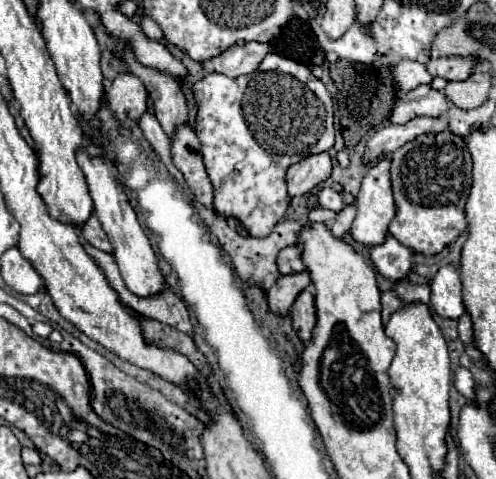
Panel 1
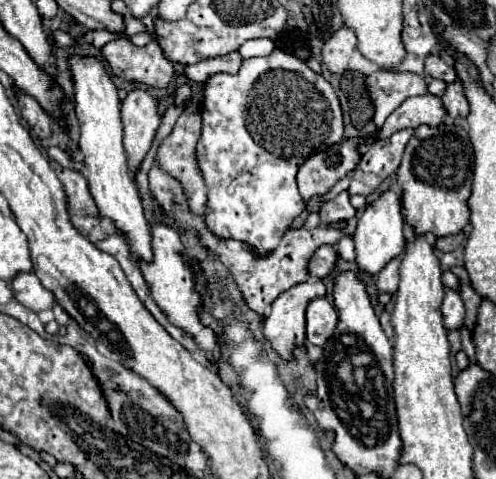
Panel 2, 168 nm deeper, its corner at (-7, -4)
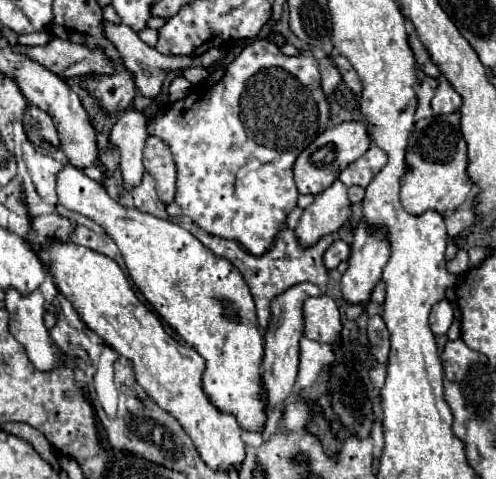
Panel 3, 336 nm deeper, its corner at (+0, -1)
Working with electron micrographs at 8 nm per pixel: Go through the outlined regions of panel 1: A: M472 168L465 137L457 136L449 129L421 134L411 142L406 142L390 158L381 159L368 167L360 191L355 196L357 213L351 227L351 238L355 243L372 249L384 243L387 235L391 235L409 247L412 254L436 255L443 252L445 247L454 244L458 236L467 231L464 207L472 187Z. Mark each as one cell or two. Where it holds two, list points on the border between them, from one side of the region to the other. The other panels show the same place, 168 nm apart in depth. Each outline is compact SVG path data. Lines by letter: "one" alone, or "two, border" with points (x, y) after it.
A: two, border (390, 158), (389, 177), (394, 202), (394, 214), (388, 225), (389, 234)

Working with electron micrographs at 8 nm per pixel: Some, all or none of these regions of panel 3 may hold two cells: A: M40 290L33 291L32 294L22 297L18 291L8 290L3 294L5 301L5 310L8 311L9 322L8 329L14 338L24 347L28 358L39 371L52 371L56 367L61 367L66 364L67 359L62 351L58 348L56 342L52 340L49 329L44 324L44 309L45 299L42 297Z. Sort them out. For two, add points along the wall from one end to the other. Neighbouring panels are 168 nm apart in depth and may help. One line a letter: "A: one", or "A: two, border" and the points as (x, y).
A: one

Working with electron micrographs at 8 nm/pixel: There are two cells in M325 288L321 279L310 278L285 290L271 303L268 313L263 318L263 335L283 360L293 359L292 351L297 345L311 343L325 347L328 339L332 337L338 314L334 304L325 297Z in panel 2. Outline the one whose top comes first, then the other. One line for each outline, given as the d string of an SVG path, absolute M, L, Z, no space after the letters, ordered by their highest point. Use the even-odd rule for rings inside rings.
M308 279L300 282L279 294L279 297L271 303L268 313L263 318L263 335L269 341L272 348L283 360L293 359L292 351L297 345L306 343L306 308L311 300L325 297L326 286L321 279Z
M326 297L311 300L306 308L306 343L325 347L335 331L338 314Z

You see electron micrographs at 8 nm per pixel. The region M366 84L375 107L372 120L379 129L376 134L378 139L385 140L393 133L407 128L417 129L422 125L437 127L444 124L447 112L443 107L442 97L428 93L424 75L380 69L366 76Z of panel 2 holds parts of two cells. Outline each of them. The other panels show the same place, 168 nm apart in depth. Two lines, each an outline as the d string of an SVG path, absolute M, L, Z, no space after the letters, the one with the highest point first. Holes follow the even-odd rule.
M380 69L366 76L370 98L375 107L373 122L380 130L385 119L409 97L428 93L424 75L406 71Z
M423 94L407 98L385 119L383 128L377 132L378 139L385 140L399 130L426 125L437 127L444 124L446 110L442 97Z

